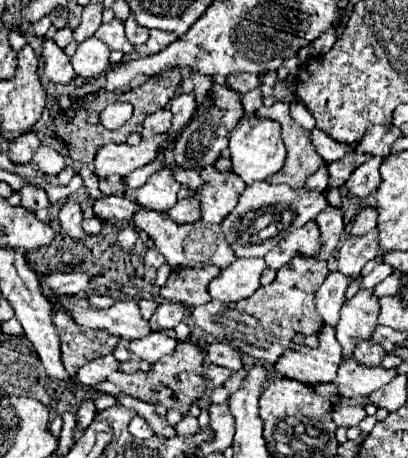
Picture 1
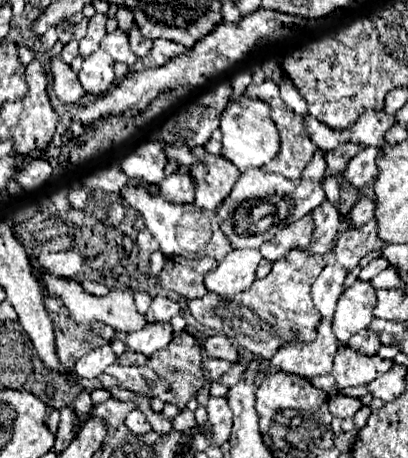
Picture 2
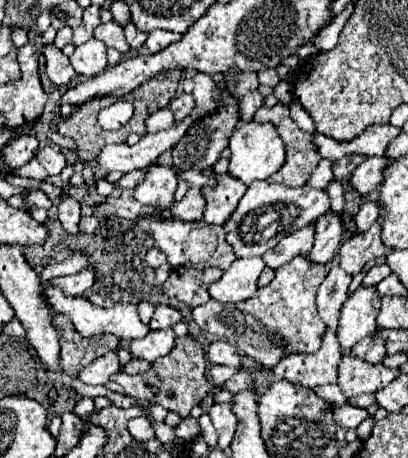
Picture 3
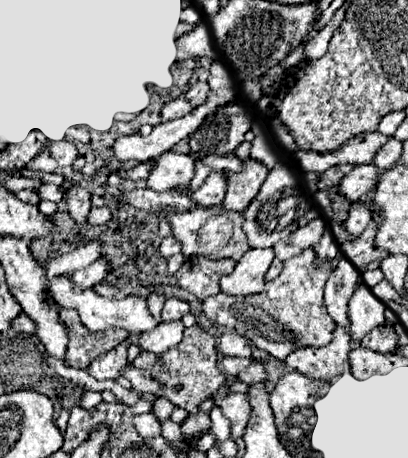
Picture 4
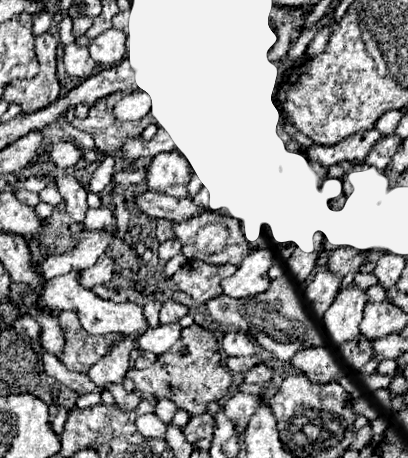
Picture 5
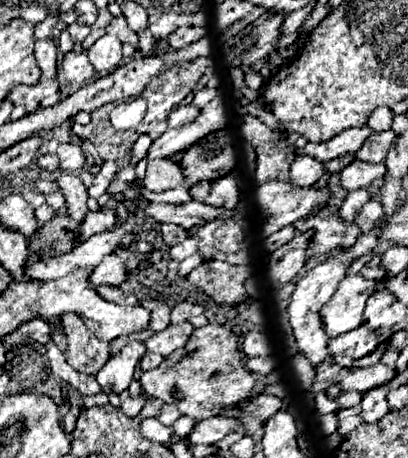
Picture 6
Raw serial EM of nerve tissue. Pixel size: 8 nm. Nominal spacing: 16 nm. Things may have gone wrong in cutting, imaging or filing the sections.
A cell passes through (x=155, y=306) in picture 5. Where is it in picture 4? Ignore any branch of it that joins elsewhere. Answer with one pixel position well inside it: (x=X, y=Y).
(x=155, y=303)

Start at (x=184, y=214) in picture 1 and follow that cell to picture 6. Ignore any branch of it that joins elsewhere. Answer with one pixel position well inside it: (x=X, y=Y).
(x=224, y=196)

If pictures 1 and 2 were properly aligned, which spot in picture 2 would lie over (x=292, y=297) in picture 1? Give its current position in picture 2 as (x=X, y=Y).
(x=288, y=289)

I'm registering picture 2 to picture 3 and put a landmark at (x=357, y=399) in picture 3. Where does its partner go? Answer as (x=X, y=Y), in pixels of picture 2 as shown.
(x=352, y=389)

